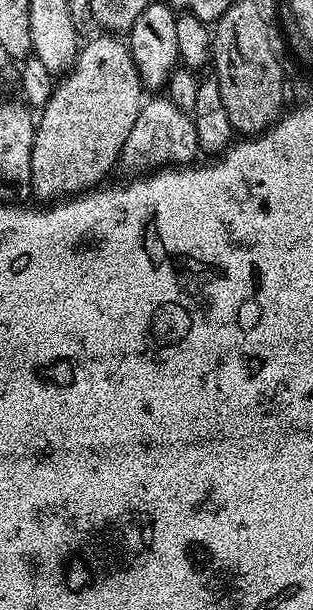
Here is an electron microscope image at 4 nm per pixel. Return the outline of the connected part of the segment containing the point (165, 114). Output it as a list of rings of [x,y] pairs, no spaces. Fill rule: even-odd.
[[[156,95],[153,99],[145,100],[141,105],[138,120],[130,129],[129,138],[123,144],[120,152],[119,166],[132,171],[146,171],[171,165],[185,165],[193,162],[199,154],[197,132],[194,131],[191,116],[174,107],[167,96]]]

